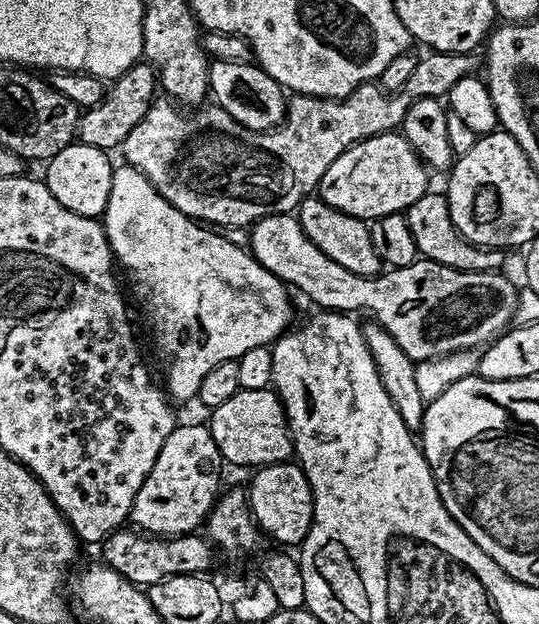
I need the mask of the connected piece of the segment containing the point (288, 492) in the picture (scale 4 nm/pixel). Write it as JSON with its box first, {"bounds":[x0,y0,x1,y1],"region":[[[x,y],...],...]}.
{"bounds":[246,463,312,543],"region":[[[272,463],[268,467],[259,468],[253,475],[256,476],[252,484],[246,487],[246,494],[256,526],[267,538],[269,535],[280,543],[303,543],[312,524],[312,490],[299,463]]]}

